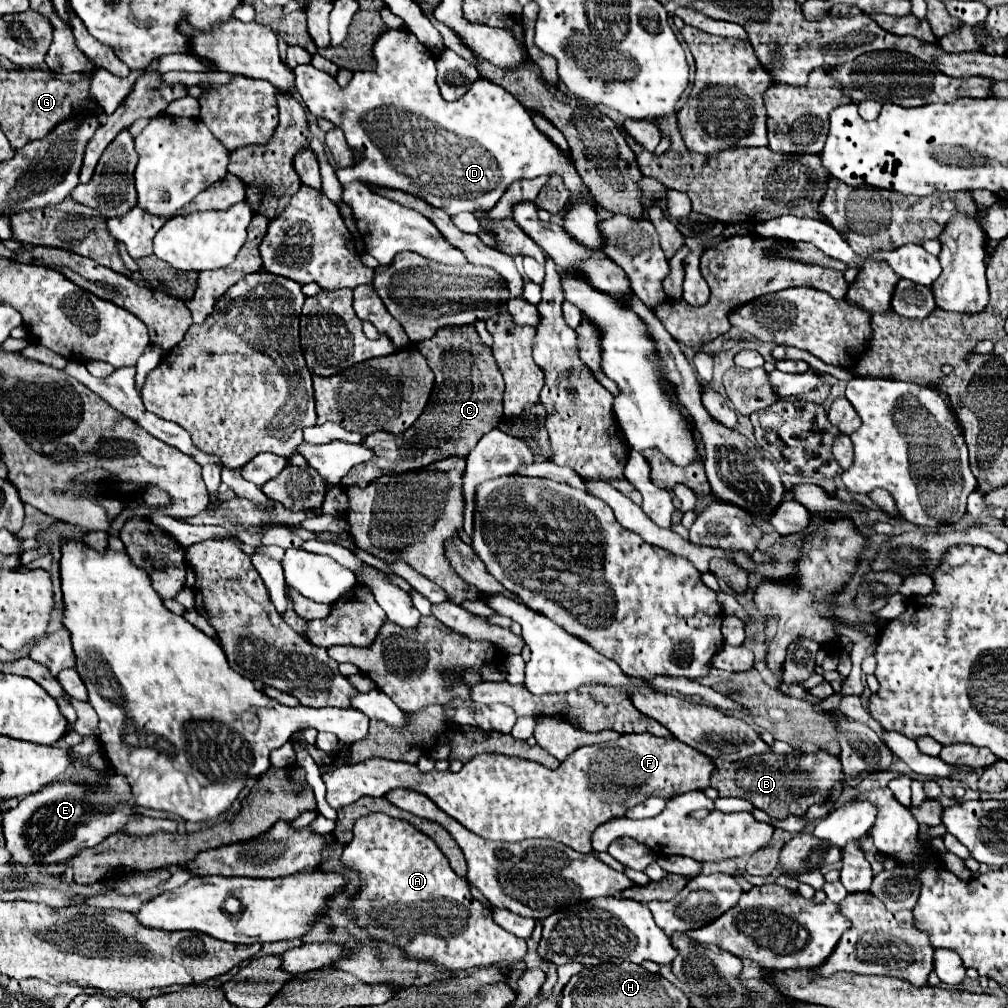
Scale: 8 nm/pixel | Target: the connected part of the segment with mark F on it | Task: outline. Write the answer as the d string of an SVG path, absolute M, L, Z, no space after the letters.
M621 734L619 740L607 744L593 744L575 750L557 770L547 770L541 764L501 756L501 754L479 754L459 772L419 772L415 764L407 762L393 762L383 758L369 758L359 764L345 764L331 772L323 772L321 778L327 784L327 800L333 808L347 806L357 802L361 796L385 796L393 788L411 788L411 786L425 786L425 788L411 788L419 794L429 796L443 812L451 818L461 822L467 830L487 838L487 840L505 840L505 842L519 842L525 838L551 838L557 840L577 852L591 852L589 836L591 832L611 818L619 818L625 810L649 796L659 798L673 798L683 792L691 790L705 790L709 786L709 778L715 764L713 760L699 754L695 748L675 740L675 738L659 738L653 734Z

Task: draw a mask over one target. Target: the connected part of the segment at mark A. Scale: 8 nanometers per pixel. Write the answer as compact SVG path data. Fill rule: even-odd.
M387 814L359 818L353 826L353 840L345 846L341 860L357 868L365 880L365 888L353 900L349 914L373 938L403 946L407 956L431 958L433 964L445 968L475 968L523 960L527 952L525 940L495 924L491 912L471 896L467 880L451 870L435 842L409 822ZM433 918L437 924L419 924L423 920L433 922Z

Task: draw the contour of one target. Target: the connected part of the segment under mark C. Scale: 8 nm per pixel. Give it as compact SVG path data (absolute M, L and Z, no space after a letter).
M473 324L449 326L449 328L445 326L443 330L435 332L435 338L429 338L427 342L419 342L417 348L429 360L427 364L433 368L435 374L435 386L427 402L427 408L415 420L415 424L401 434L391 434L383 430L369 434L363 440L363 444L379 452L377 456L379 460L355 466L341 480L341 486L351 486L351 484L365 486L375 478L375 474L383 476L383 474L413 472L443 458L451 458L451 456L465 458L469 450L483 438L483 434L487 434L497 426L503 414L501 400L503 400L505 382L495 364L491 348L483 344Z

